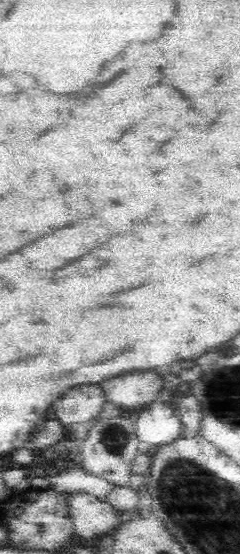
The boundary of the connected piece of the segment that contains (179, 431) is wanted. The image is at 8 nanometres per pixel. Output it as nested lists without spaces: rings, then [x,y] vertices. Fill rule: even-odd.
[[[162,402],[146,405],[133,414],[139,441],[148,443],[153,449],[170,443],[185,433],[174,408]]]

